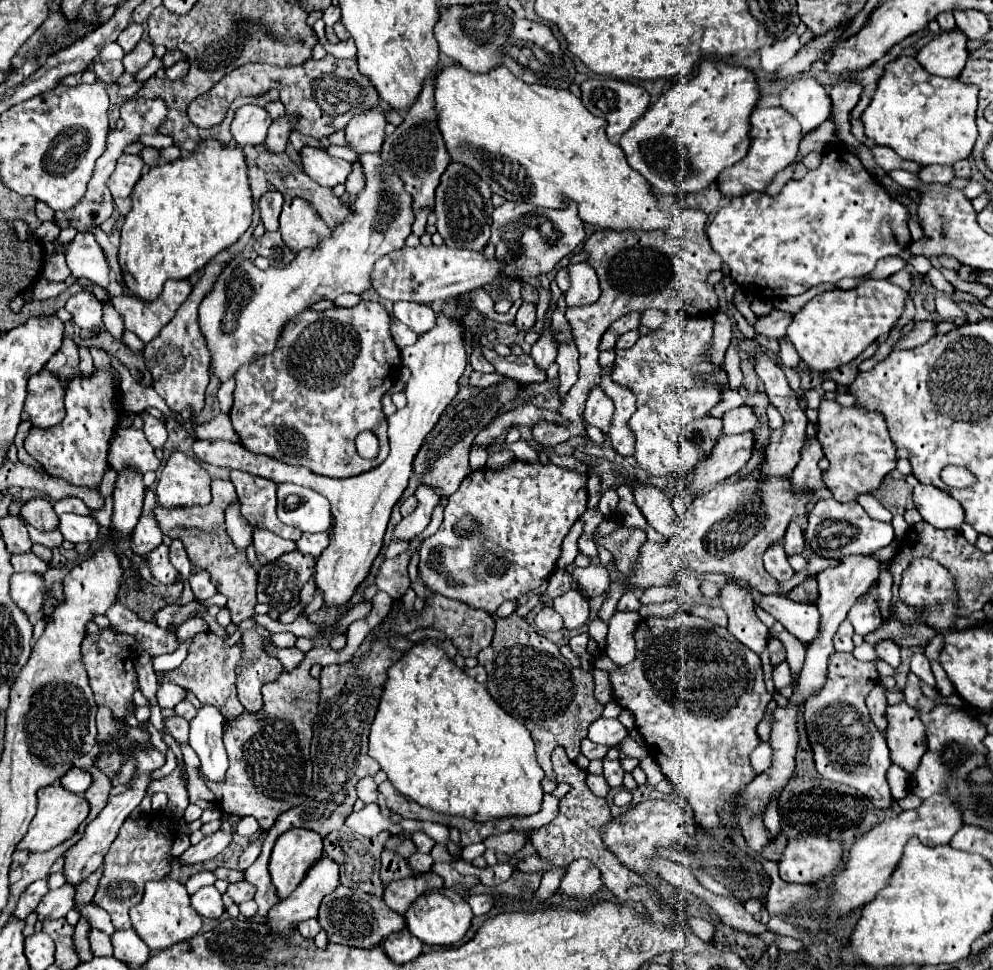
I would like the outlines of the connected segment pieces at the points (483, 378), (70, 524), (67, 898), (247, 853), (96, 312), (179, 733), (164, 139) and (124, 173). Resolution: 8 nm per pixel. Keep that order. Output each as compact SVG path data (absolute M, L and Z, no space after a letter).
M472 373L472 379L470 379L470 385L476 385L476 387L490 387L492 383L498 383L502 381L504 377L498 375L498 373L492 373L492 375L482 375L482 373Z
M66 513L66 515L60 515L60 531L62 531L66 541L92 543L98 537L98 523L92 515Z
M64 885L64 887L58 887L58 889L50 891L40 901L40 905L36 907L38 921L64 917L68 913L68 909L74 907L74 895L76 895L76 889L72 889L72 885Z
M262 831L260 833L260 837L248 847L248 849L244 849L242 851L242 855L240 855L240 869L248 869L258 857L260 857L260 851L262 851L262 845L264 845L264 841L266 841L266 835L268 835L268 831Z
M80 291L70 297L66 303L66 311L72 313L72 321L82 329L92 331L102 323L102 305L88 291Z
M168 717L164 719L164 725L168 729L168 733L180 743L180 745L188 745L188 721L182 717Z
M162 134L142 135L138 141L143 143L145 146L152 146L158 149L172 146L174 143L171 136Z
M122 155L118 159L116 171L110 175L108 179L108 189L112 193L114 199L118 197L128 197L132 193L132 187L136 185L136 181L142 175L144 169L144 161L140 159L140 155Z

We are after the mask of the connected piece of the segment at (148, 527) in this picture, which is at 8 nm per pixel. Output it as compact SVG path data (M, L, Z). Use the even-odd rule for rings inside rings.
M146 489L146 499L144 499L144 511L142 517L132 533L132 551L136 555L146 555L152 551L156 545L162 543L162 531L158 527L158 521L154 519L154 507L158 505L156 493L152 489Z

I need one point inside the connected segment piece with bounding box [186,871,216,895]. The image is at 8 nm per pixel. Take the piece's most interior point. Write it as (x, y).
(202, 878)

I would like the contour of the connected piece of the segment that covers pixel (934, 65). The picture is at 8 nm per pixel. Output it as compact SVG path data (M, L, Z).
M952 29L948 33L944 31L942 35L934 37L928 45L924 45L916 59L932 75L958 77L968 59L966 43L966 33L958 29Z

